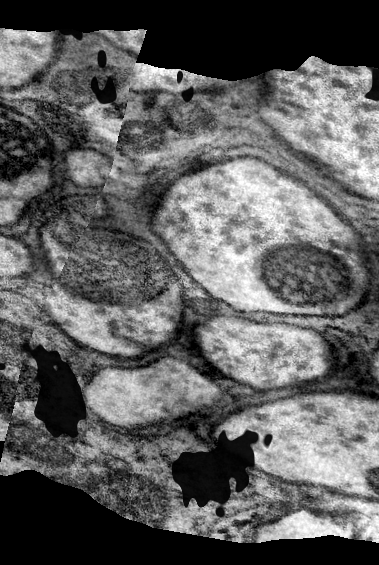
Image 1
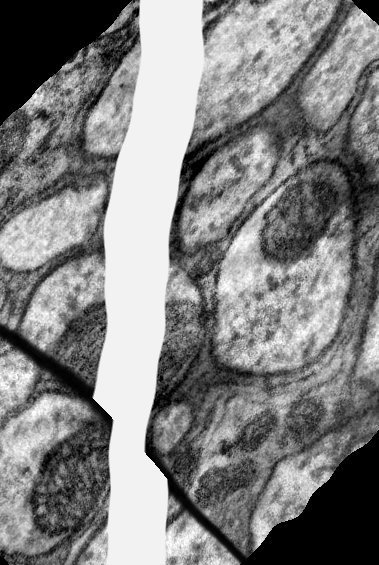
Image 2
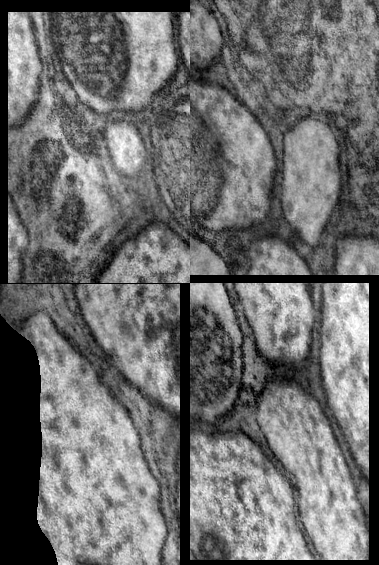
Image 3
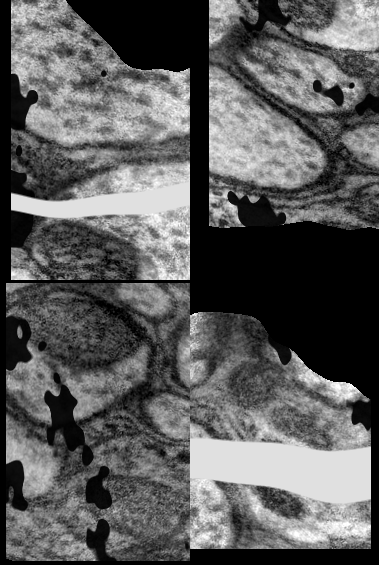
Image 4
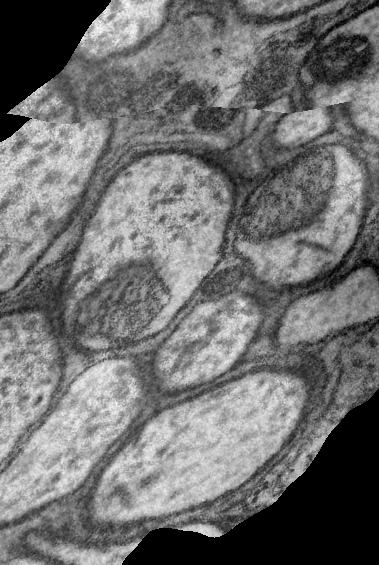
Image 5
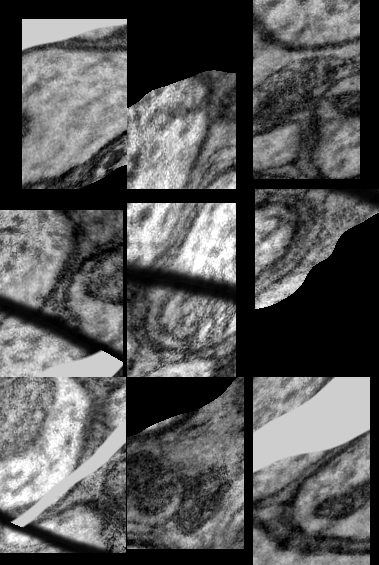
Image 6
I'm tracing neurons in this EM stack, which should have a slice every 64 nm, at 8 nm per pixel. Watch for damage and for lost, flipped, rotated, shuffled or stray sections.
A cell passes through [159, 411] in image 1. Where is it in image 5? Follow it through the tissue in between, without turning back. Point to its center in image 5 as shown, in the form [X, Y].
[356, 298]

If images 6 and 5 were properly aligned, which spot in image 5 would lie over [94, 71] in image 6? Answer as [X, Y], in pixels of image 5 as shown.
[233, 402]

